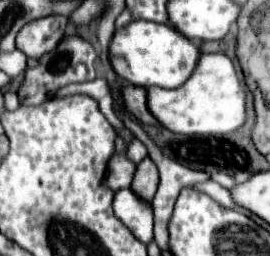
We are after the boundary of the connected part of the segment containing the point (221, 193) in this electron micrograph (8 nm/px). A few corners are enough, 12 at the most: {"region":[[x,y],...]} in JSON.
{"region":[[217,182],[197,184],[197,190],[209,194],[215,202],[225,208],[239,210],[239,208],[231,198],[229,190],[219,186]]}

